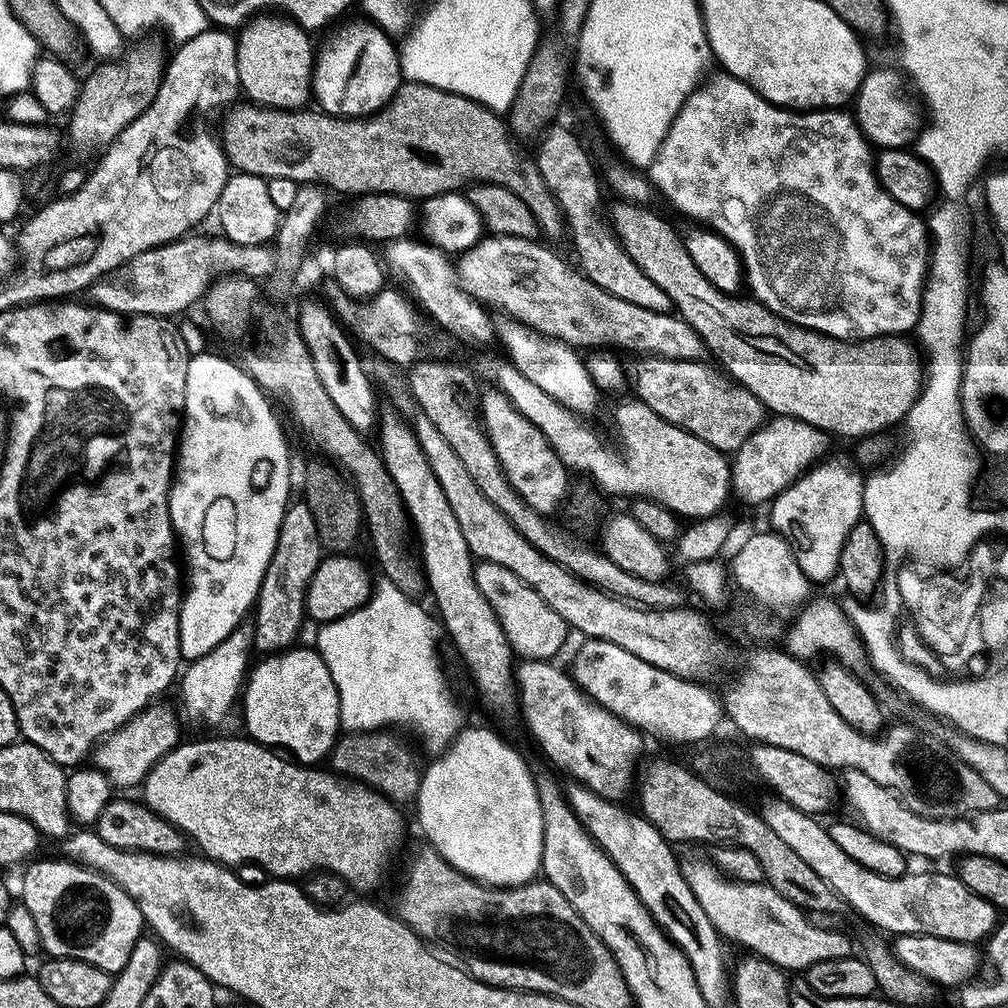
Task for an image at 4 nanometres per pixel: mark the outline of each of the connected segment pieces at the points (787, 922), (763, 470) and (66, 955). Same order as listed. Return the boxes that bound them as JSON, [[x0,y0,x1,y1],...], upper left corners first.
[[681,860,855,974],[733,418,831,505],[22,858,146,974]]

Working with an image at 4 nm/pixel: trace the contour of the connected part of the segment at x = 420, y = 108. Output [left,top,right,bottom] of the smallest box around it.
[222,82,590,277]

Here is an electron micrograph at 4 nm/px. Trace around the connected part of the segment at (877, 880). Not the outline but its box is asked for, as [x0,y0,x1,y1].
[763,802,998,946]

